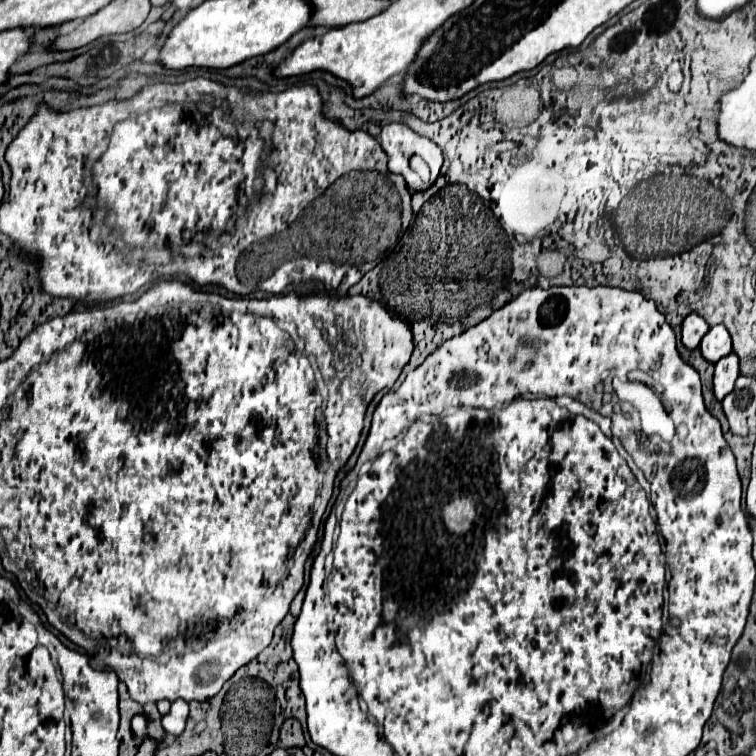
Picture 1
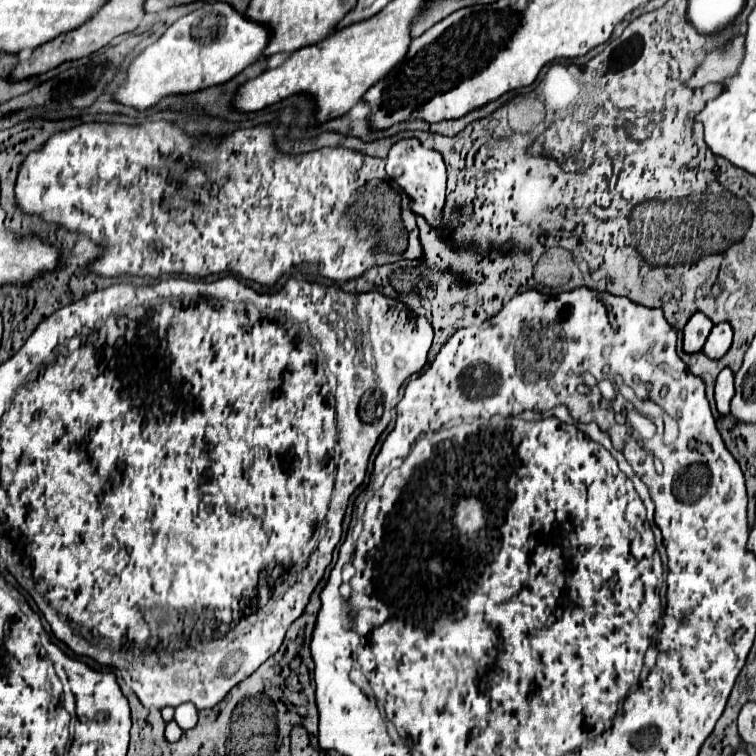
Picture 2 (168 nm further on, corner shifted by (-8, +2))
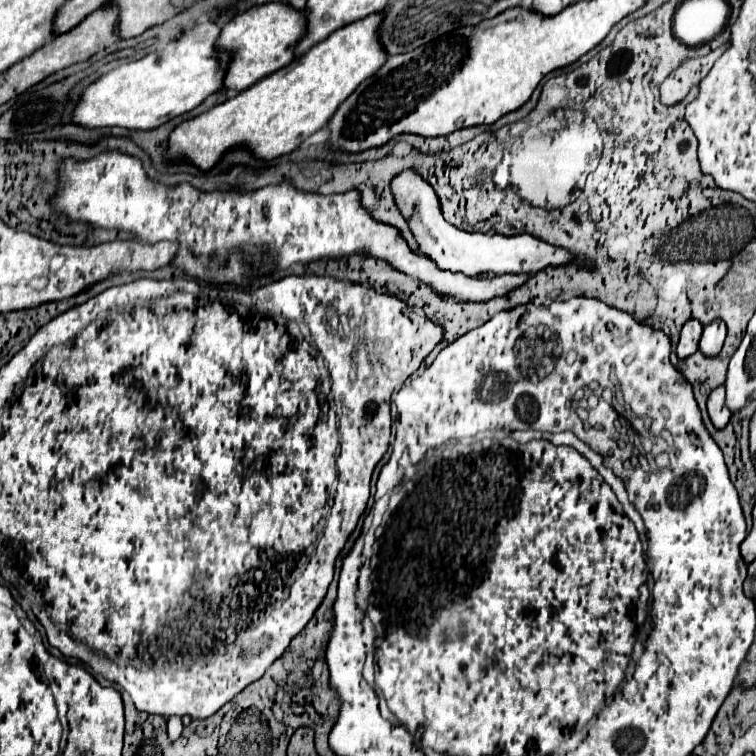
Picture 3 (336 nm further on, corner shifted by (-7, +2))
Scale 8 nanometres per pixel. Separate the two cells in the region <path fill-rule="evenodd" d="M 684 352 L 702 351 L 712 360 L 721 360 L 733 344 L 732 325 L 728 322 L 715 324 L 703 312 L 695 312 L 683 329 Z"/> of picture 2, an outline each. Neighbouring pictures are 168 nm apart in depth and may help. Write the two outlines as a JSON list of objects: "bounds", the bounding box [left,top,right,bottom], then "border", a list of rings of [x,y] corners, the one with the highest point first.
[{"bounds":[683,312,714,354],"border":[[[695,312],[683,329],[684,352],[689,354],[700,352],[713,326],[714,323],[706,314]]]},{"bounds":[702,322,733,360],"border":[[[728,322],[715,324],[702,347],[702,352],[712,360],[721,360],[733,344],[732,325]]]}]

